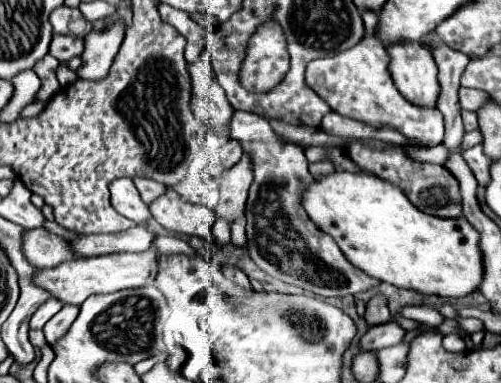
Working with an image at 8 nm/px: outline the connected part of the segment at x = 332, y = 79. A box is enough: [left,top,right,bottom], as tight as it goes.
[305,36,443,146]

